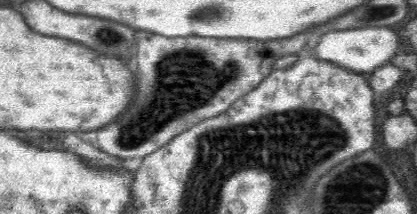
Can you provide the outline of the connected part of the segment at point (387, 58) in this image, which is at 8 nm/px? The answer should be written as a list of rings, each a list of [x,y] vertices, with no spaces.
[[[371,26],[365,29],[355,28],[330,31],[321,36],[313,52],[318,60],[326,60],[336,66],[366,75],[368,72],[374,72],[376,68],[392,64],[392,60],[396,58],[399,49],[400,34],[398,34],[398,27]]]

